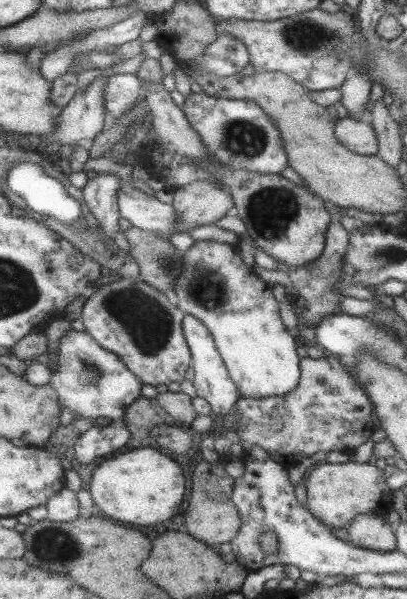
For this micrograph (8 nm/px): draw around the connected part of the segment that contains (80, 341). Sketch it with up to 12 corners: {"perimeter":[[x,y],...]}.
{"perimeter":[[86,330],[59,340],[67,418],[123,419],[145,383]]}

